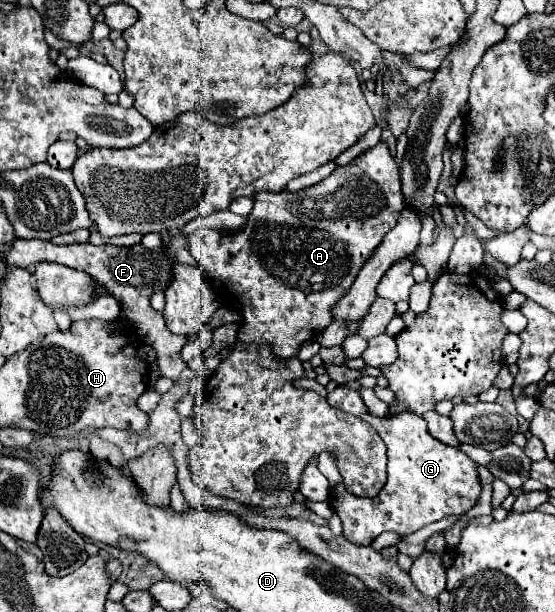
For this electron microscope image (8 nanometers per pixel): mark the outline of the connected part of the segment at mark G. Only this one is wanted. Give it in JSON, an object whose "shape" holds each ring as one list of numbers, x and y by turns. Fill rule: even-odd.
{"shape":[[337,386,333,392,329,392,327,402,369,422,387,446,387,484,383,486,379,496,359,498,349,494,343,484,337,484,333,488,333,510,341,518,343,538,347,538,351,544,371,546,371,542,387,530,407,536,445,516,463,514,477,504,481,496,477,462,465,456,459,448,451,448,435,440,427,432,427,422,421,416,403,412,393,418,377,418,367,410,361,394,347,386]]}

